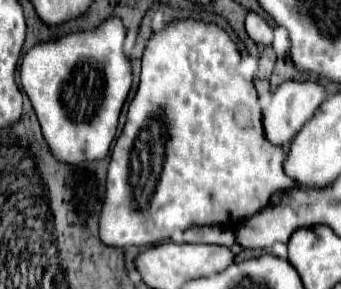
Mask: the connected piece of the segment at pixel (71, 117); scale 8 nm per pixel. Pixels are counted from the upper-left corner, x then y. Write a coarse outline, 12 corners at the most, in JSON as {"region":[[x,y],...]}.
{"region":[[124,25],[32,47],[20,85],[56,161],[104,159]]}

